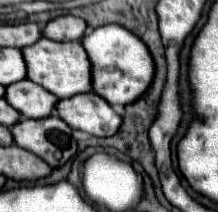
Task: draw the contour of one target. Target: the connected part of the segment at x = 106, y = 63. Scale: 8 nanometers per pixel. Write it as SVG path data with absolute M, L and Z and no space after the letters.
M118 24L100 26L88 32L82 38L82 44L92 62L94 92L108 100L112 106L116 104L126 106L130 102L136 102L150 88L156 74L154 58L150 58L150 50L146 50L146 44L136 34L130 34L124 26Z

